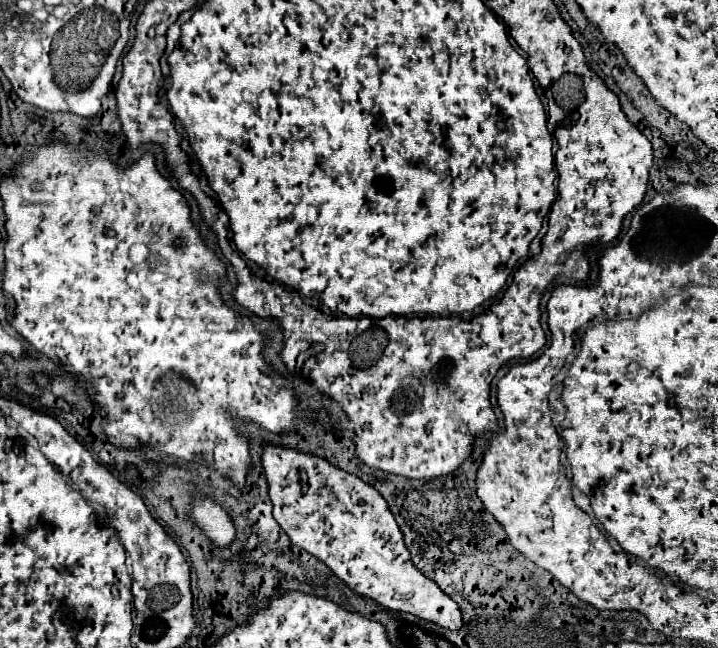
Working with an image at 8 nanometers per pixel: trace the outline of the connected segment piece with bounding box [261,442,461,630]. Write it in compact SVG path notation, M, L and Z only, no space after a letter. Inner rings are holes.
M265 442L263 452L261 452L261 464L265 470L265 478L269 484L269 498L273 502L273 518L279 522L279 526L287 532L293 544L299 548L305 548L309 554L317 556L323 560L351 590L377 600L385 608L391 610L401 610L401 612L411 612L419 618L431 620L435 624L441 624L443 628L457 630L461 628L461 612L457 604L439 590L439 586L423 576L411 562L409 550L403 544L403 534L399 532L399 526L383 500L383 496L369 484L365 484L361 478L329 464L327 460L297 450L297 448L287 448L279 444ZM299 472L307 472L307 492L301 490L299 484Z

